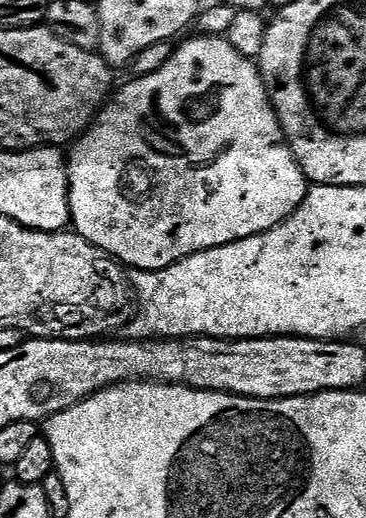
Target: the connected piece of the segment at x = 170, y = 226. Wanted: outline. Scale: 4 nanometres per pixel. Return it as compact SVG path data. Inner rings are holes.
M194 36L188 42L180 41L177 49L172 53L169 61L161 67L157 72L139 76L139 86L134 86L131 81L124 85L124 90L119 95L116 93L99 111L94 122L91 123L89 129L70 147L69 153L66 155L67 164L67 199L69 200L69 208L71 209L70 225L73 227L74 233L81 235L89 244L93 244L98 250L104 250L106 254L111 255L116 262L131 270L160 270L161 268L169 268L175 262L185 260L189 256L193 256L197 252L205 252L209 248L217 248L225 244L233 244L237 240L245 240L249 236L257 236L261 232L265 232L269 228L273 228L277 224L281 224L294 212L299 205L305 200L309 189L307 178L303 175L303 169L297 164L297 160L293 156L291 147L287 144L287 139L283 137L283 129L279 127L279 117L275 115L275 107L271 105L271 95L267 92L267 85L263 83L263 76L259 72L258 65L252 59L241 56L233 47L229 45L226 37L223 36Z

